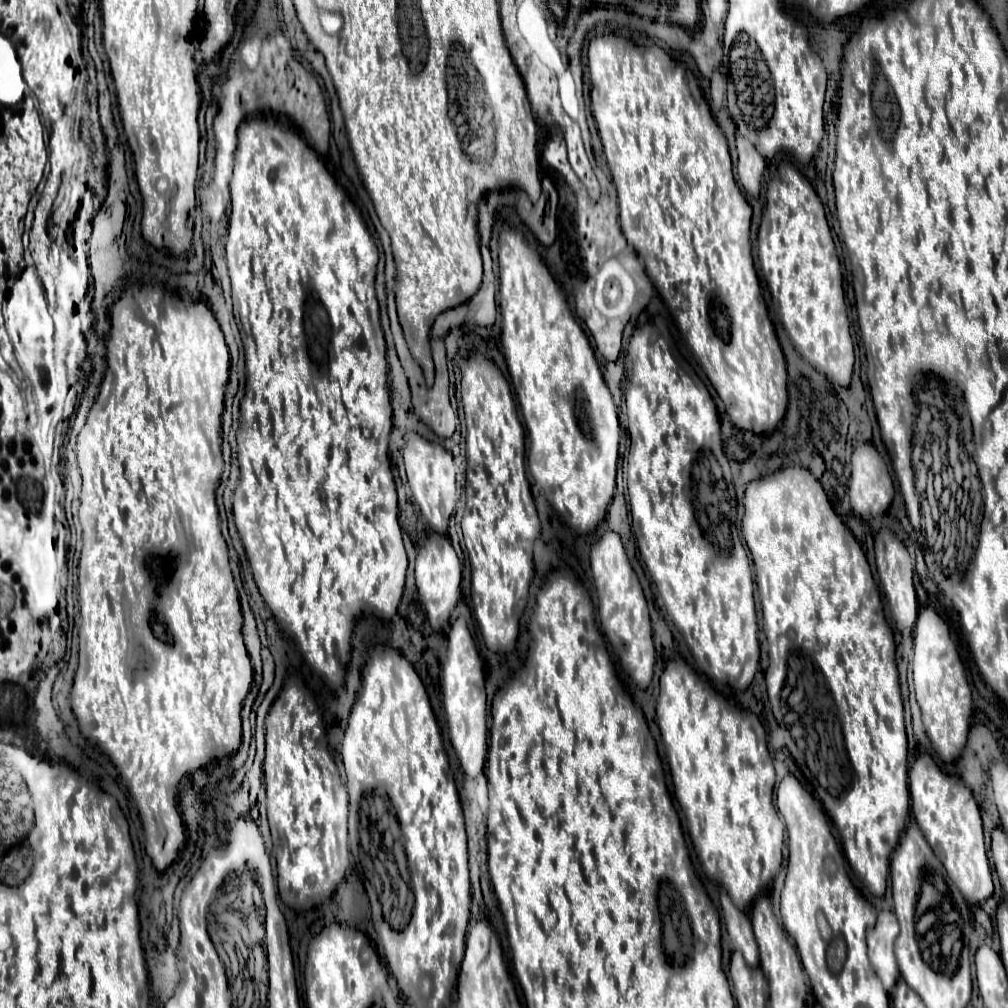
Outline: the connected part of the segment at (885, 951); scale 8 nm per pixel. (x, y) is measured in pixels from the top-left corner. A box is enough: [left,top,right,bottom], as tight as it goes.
[868,911,900,989]

